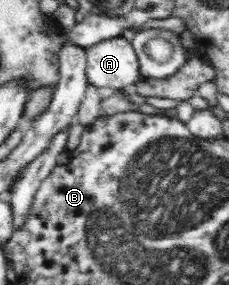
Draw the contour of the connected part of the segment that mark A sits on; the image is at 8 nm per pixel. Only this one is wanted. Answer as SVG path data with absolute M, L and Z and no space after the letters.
M126 36L102 40L85 52L86 75L94 87L118 90L139 78L137 56Z

